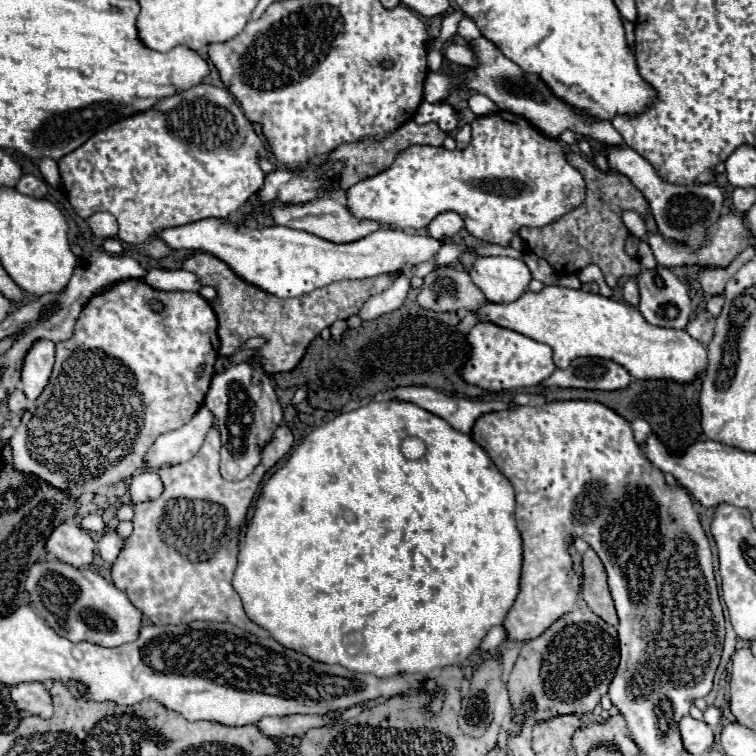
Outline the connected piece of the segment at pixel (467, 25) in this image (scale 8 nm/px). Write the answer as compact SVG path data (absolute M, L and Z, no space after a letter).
M464 18L464 20L460 22L458 34L460 34L460 36L464 38L464 42L468 42L468 44L470 44L470 40L476 40L478 36L482 36L480 30L476 28L476 24L474 24L470 18Z

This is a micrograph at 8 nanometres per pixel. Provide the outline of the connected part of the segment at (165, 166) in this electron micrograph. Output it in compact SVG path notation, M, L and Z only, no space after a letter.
M198 84L186 88L186 92L166 96L166 100L158 100L150 112L138 112L138 116L118 120L118 124L94 134L80 148L60 158L58 168L62 188L80 218L86 220L100 210L110 212L120 226L118 240L142 244L166 228L204 218L228 218L262 188L264 172L258 162L266 160L268 154L266 140L256 134L236 98L226 88Z

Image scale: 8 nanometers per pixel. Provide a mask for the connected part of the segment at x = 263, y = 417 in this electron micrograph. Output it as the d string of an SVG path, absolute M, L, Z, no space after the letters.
M258 360L250 362L250 364L234 364L230 368L226 368L224 372L216 374L212 378L210 390L204 398L204 406L214 414L216 422L218 422L218 430L222 434L222 450L220 450L220 474L226 480L244 480L262 460L262 446L266 446L272 438L276 428L282 422L282 408L278 402L278 396L274 392L274 386L270 384L270 376L260 368Z

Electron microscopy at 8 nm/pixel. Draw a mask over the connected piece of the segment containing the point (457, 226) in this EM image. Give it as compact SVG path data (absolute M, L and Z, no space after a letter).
M442 212L430 222L428 232L432 238L444 242L444 240L450 240L452 236L456 236L462 228L464 228L462 216L458 216L456 212Z

